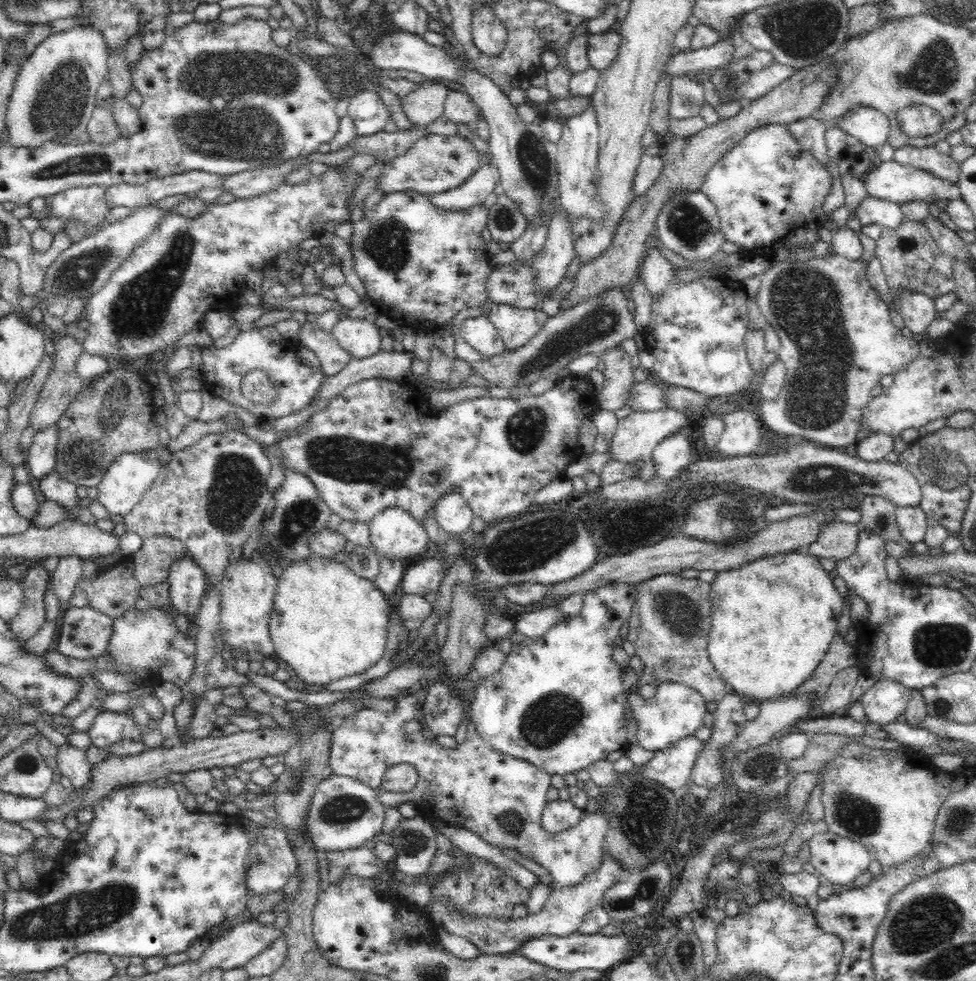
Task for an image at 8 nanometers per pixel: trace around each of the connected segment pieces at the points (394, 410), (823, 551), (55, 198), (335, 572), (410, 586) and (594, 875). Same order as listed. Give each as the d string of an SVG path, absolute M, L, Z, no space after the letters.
M570 375L555 384L552 390L537 396L522 394L516 399L512 397L494 398L489 395L479 397L478 395L446 408L434 409L428 404L428 399L424 397L422 388L413 382L408 384L407 381L368 378L368 380L361 380L356 384L346 386L340 394L329 399L328 404L322 409L310 414L308 419L299 426L297 434L279 439L274 443L274 446L280 450L281 454L278 455L278 458L282 465L288 470L294 470L306 476L316 488L320 498L326 502L329 510L342 520L369 523L374 516L378 516L380 512L384 512L388 508L402 508L423 525L424 519L428 518L428 512L434 509L435 505L445 495L457 493L470 506L474 517L480 517L487 524L494 524L498 520L506 520L524 514L533 504L536 492L550 484L552 480L563 478L566 464L576 461L582 455L581 445L578 442L579 427L588 416L594 403L593 392L586 377Z
M830 520L830 522L826 522L826 524L820 526L818 538L812 544L808 544L806 550L815 557L822 556L822 558L833 560L837 564L839 560L848 558L852 552L856 552L857 542L858 527L855 523L848 524L840 520Z
M92 185L89 187L78 187L58 192L52 196L44 197L44 209L46 218L60 218L64 221L63 234L67 234L71 243L78 243L84 238L88 238L90 230L101 228L107 222L112 206L105 199L106 187L102 185Z
M319 556L313 559L314 560L302 560L302 562L292 562L292 564L288 564L288 568L284 569L282 576L277 579L277 588L273 598L273 613L269 620L269 631L270 638L275 646L275 658L277 660L284 660L286 664L289 664L290 668L295 671L296 676L311 686L312 689L319 689L333 680L363 673L384 656L385 648L387 647L387 628L390 607L387 601L388 598L384 596L384 593L382 593L372 581L356 576L344 563L341 564L332 559L320 558Z
M430 558L416 563L405 570L398 593L424 596L439 588L443 564L438 558Z
M605 849L601 867L592 871L580 884L572 885L558 890L552 890L544 907L534 916L526 916L517 920L493 920L492 918L469 918L463 914L457 914L453 908L447 908L442 901L436 899L432 904L432 924L443 927L450 934L458 935L472 942L479 950L480 955L514 956L522 955L522 946L538 936L572 936L580 930L584 916L592 909L601 905L603 894L617 881L623 881L627 875L624 869L610 857Z

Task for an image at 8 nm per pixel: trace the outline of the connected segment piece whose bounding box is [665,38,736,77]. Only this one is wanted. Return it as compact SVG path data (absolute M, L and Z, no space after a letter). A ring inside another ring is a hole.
M733 38L720 40L709 47L696 50L675 51L666 61L665 72L672 77L685 75L692 70L714 71L732 62L736 47Z

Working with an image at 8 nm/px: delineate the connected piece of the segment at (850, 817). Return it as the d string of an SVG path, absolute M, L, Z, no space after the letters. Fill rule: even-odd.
M848 743L834 760L825 764L820 780L823 792L821 801L825 808L824 820L829 831L864 845L870 850L871 858L887 869L922 855L922 852L931 846L938 811L950 794L953 775L936 767L919 751L908 749L902 753L894 747L884 750Z

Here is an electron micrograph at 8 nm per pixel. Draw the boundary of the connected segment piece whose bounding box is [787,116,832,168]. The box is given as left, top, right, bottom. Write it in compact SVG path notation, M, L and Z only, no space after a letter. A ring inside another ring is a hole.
M810 116L791 122L787 127L790 132L793 132L802 148L810 152L817 161L820 161L820 164L827 168L832 163L825 141L827 128L822 121Z

